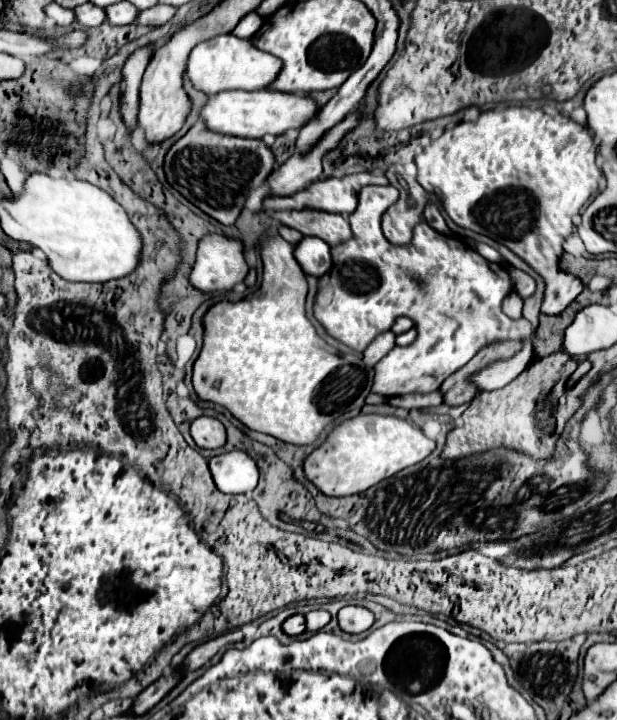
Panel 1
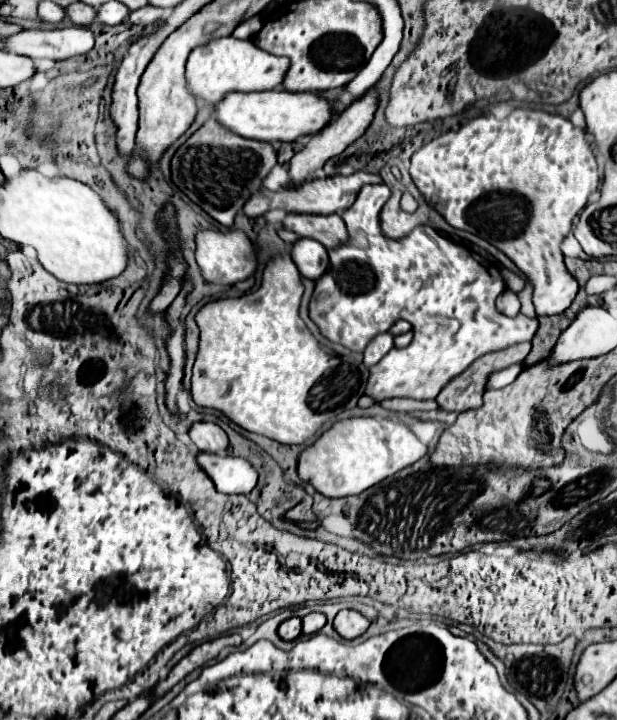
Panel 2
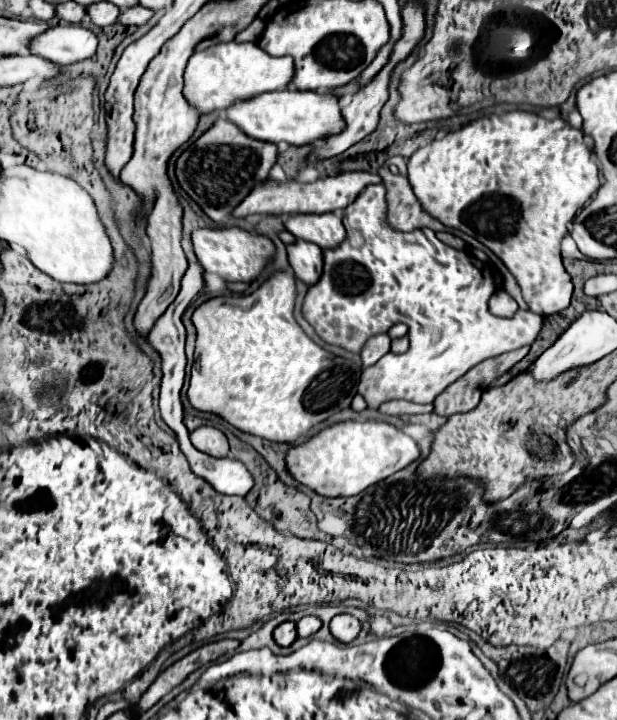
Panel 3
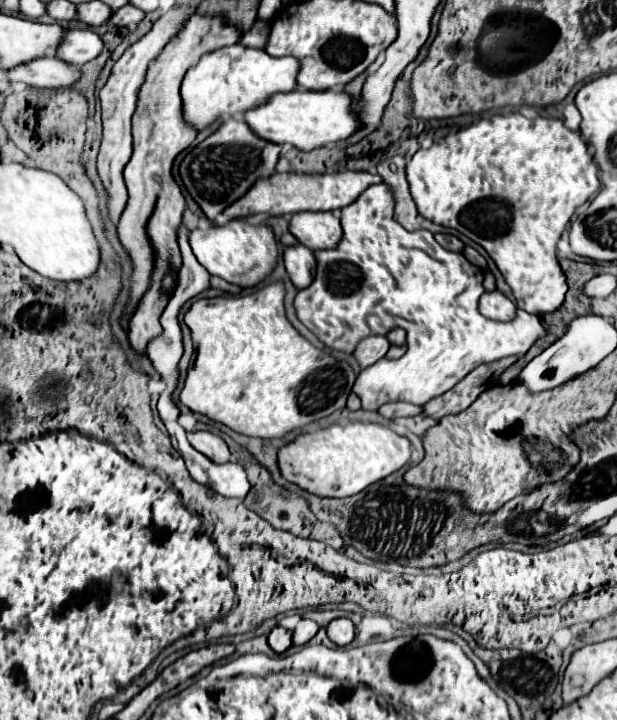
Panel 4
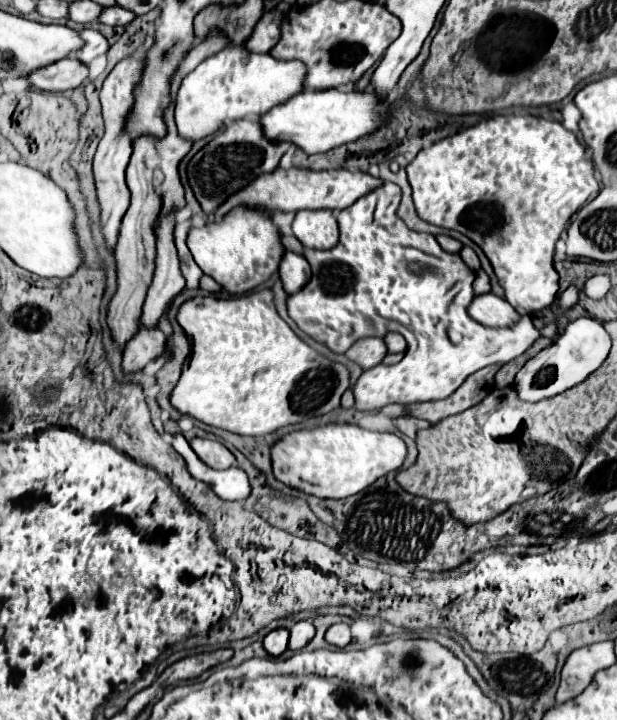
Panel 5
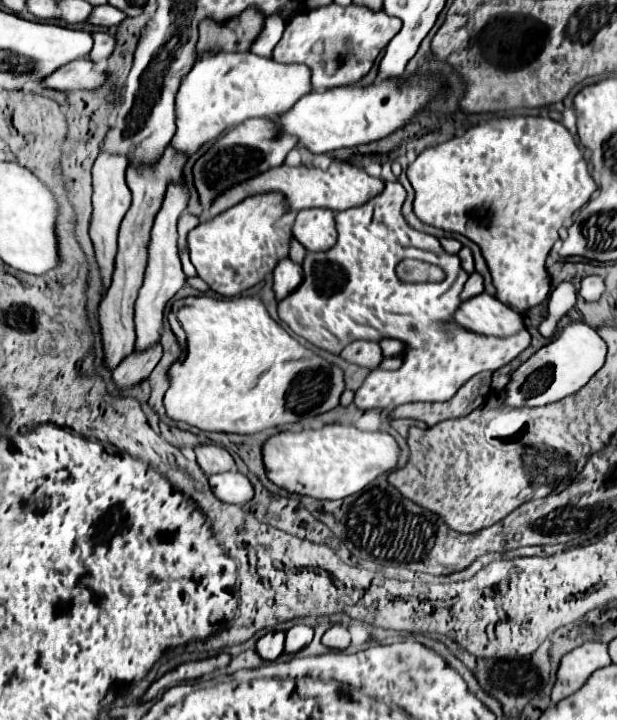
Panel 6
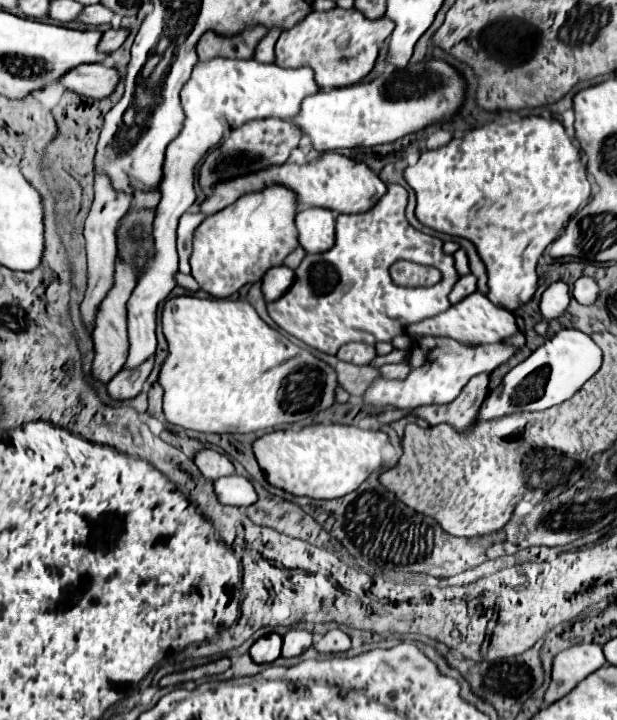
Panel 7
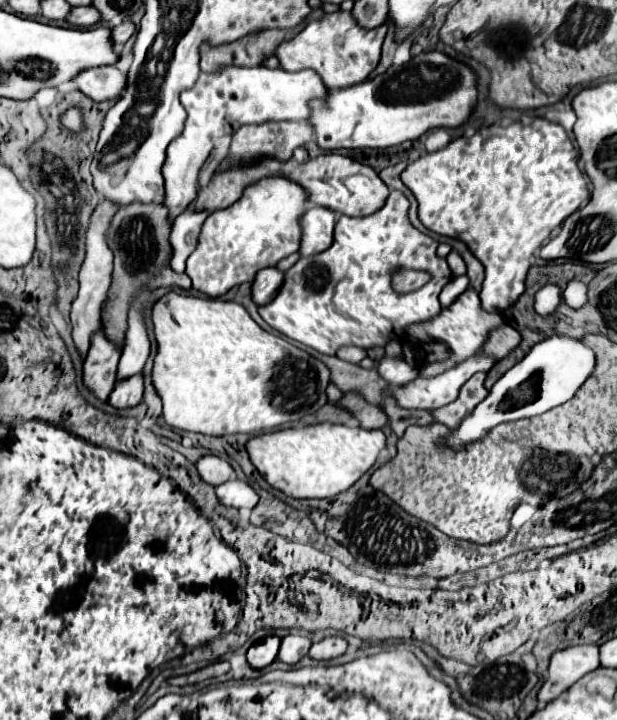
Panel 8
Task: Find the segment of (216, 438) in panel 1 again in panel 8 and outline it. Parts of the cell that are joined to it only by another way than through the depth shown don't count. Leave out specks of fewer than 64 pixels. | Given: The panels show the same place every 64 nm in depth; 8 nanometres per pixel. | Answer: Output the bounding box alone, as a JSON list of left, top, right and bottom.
[196,456,234,486]

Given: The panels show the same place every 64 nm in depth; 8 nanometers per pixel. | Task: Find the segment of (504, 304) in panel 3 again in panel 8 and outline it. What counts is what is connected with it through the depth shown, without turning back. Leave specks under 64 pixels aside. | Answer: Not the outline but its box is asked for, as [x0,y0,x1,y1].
[408,288,504,376]

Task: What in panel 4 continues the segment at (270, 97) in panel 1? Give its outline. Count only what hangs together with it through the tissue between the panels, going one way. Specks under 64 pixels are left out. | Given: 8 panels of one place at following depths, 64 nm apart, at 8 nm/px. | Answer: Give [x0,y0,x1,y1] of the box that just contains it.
[244,90,362,150]

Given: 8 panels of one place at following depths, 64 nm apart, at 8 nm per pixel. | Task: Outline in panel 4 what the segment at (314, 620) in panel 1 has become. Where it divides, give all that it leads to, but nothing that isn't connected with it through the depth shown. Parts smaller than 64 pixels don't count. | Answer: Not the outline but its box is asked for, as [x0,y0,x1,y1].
[292,618,318,646]

